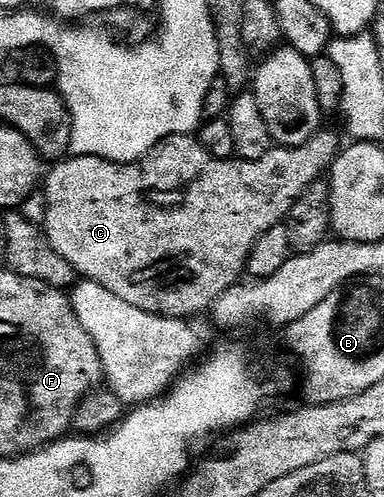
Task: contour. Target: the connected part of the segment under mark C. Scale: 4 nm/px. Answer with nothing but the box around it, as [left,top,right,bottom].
[43,131,341,319]

